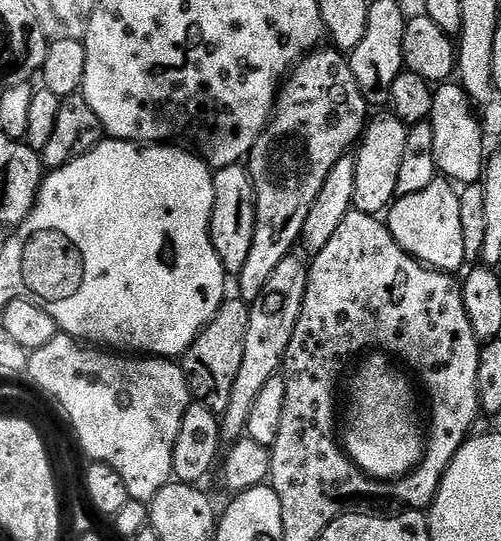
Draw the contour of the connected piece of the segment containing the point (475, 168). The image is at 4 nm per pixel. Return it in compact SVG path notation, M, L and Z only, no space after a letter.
M447 81L434 88L429 122L433 135L433 157L436 172L459 185L480 182L485 166L480 118L458 82Z

